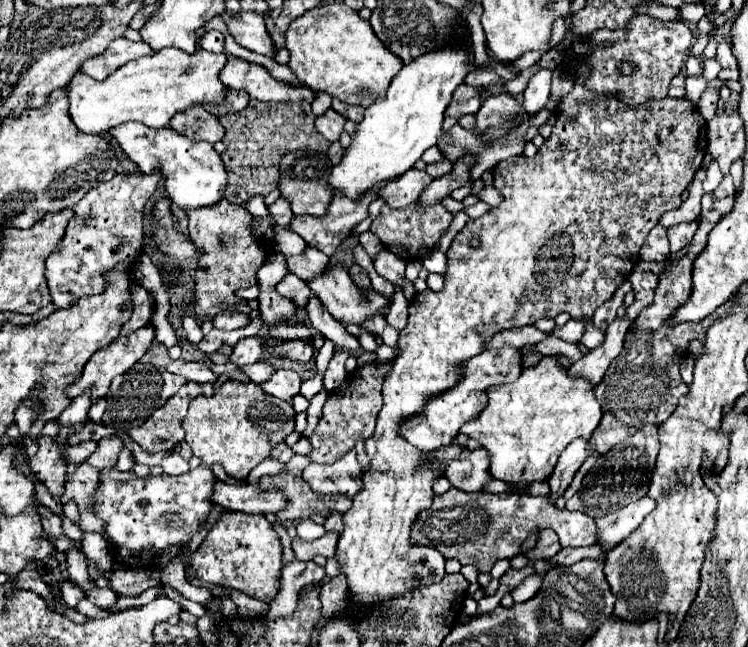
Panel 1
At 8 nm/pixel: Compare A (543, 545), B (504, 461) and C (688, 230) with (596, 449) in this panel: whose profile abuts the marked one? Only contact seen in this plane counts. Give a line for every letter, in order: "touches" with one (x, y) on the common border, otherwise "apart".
A: apart
B: touches (601, 411)
C: touches (695, 234)

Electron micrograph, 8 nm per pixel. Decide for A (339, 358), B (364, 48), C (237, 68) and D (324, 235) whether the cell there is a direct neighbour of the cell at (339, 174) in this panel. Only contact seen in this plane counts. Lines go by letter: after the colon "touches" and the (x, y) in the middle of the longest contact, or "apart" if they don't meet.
A: apart
B: touches (386, 89)
C: apart
D: touches (352, 199)

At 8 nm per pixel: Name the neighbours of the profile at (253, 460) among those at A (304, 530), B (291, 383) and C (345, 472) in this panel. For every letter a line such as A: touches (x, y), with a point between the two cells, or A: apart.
A: apart
B: touches (273, 395)
C: apart

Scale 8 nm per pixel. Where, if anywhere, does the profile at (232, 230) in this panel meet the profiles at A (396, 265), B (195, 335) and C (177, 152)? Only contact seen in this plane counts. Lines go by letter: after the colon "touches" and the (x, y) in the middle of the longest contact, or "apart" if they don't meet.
A: apart
B: touches (196, 316)
C: touches (204, 205)

